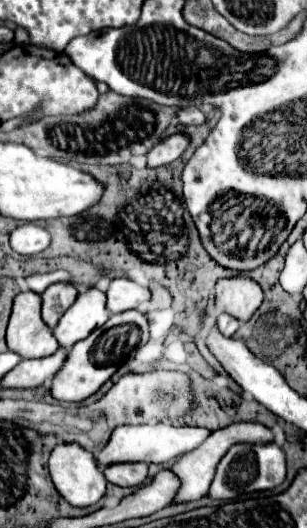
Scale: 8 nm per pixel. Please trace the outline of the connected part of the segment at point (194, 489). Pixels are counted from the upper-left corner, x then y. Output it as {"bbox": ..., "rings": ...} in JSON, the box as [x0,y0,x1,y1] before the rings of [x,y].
{"bbox":[170,423,274,505],"rings":[[[232,423],[224,429],[214,431],[198,449],[182,455],[172,467],[170,471],[180,479],[180,487],[176,497],[172,499],[172,505],[180,505],[180,503],[190,503],[190,501],[198,501],[200,497],[204,497],[208,493],[208,487],[212,483],[214,471],[218,461],[222,459],[222,455],[226,455],[226,451],[236,445],[236,443],[272,443],[274,441],[274,431],[262,423]]]}

